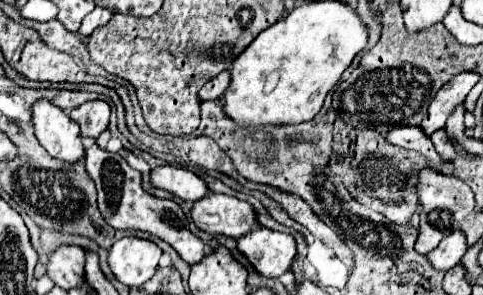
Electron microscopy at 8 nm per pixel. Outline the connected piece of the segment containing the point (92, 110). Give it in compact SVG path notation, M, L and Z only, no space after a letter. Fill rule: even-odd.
M91 101L91 103L83 103L79 107L75 107L69 117L79 123L81 127L81 135L83 137L99 137L107 125L109 125L109 115L111 115L111 109L105 101Z

